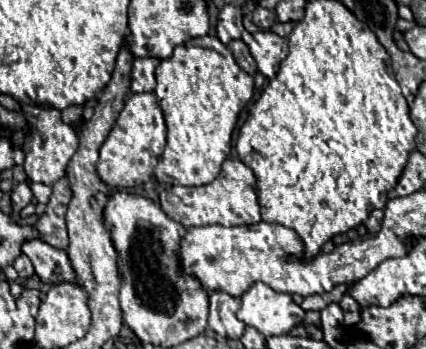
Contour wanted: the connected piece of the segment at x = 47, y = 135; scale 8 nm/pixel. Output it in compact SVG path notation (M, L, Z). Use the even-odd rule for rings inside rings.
M23 105L23 115L27 119L27 139L25 139L25 161L24 170L29 177L29 181L35 183L43 183L43 185L53 185L55 181L59 181L65 175L67 163L73 157L73 153L79 147L79 139L77 133L73 131L71 125L63 123L59 119L59 111L51 109L51 107L37 107L37 105Z

